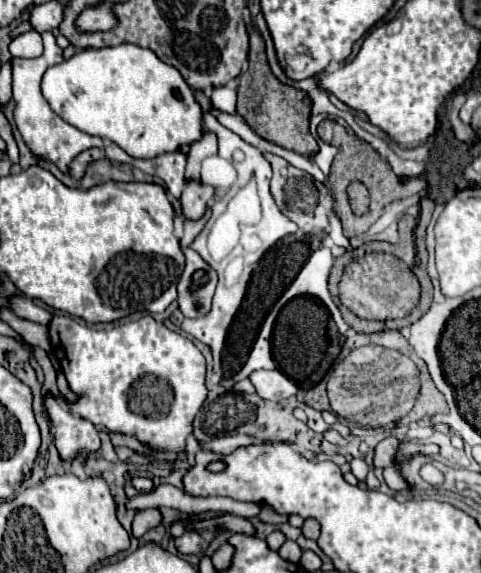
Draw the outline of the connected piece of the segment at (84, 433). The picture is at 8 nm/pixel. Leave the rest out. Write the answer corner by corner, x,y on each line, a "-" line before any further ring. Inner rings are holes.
51,395
45,399
45,409
51,417
51,425
55,431
55,445
63,461
71,459
85,461
89,451
99,449
99,433
91,421
75,417
65,405
61,405

